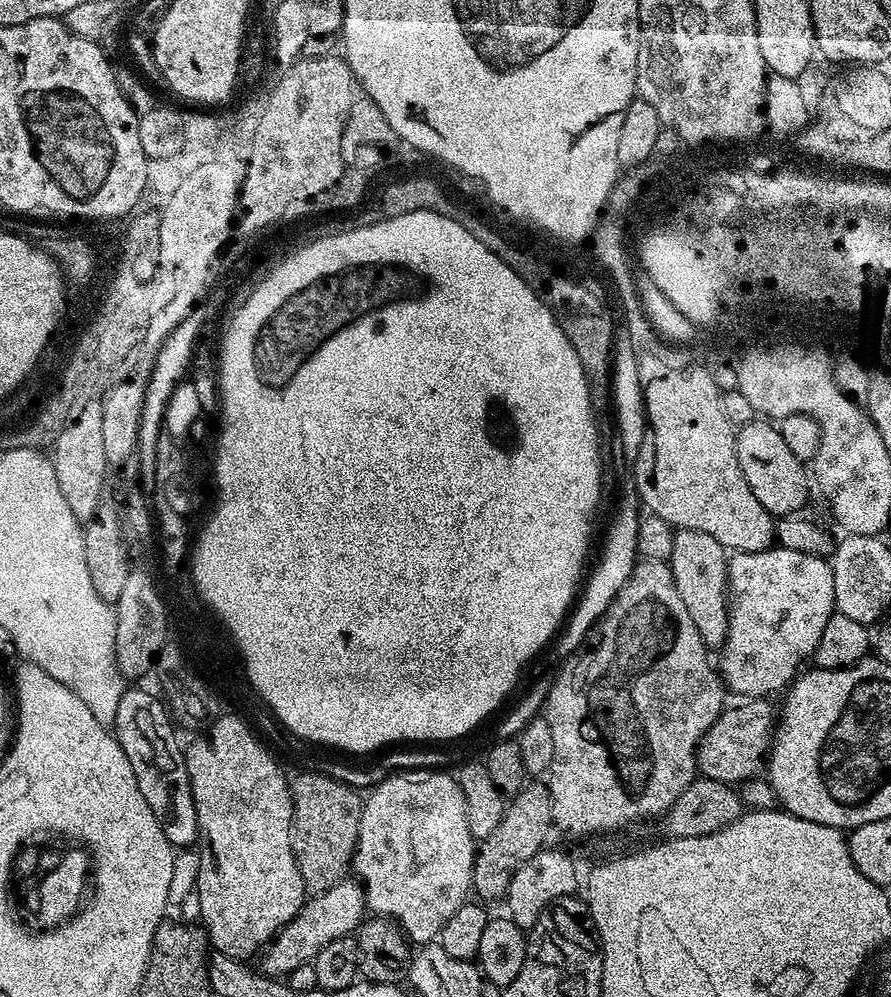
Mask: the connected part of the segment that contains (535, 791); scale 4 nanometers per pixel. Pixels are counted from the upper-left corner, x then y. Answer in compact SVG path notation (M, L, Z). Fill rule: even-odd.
M528 782L507 801L502 822L494 826L494 834L479 841L476 861L472 867L472 887L481 901L503 901L508 894L510 878L534 854L549 843L548 831L553 831L552 799L547 787L540 782Z

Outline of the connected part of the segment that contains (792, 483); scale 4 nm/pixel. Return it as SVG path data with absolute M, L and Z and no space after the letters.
M753 418L751 422L743 425L736 432L736 453L738 454L738 466L742 466L742 474L746 478L746 482L750 486L750 490L754 494L754 498L758 498L758 502L762 502L762 506L767 512L772 513L773 517L779 518L782 516L791 516L793 514L799 513L801 511L800 507L808 500L808 480L810 484L810 476L804 473L805 465L798 458L794 458L794 454L790 454L790 446L786 446L786 441L782 439L782 434L780 433L779 427L775 423L769 422L764 418Z

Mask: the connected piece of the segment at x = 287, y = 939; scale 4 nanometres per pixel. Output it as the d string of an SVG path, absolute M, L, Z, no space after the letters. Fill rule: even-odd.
M355 879L339 880L325 892L315 893L311 898L305 899L295 918L264 949L262 953L264 975L286 978L291 972L298 970L298 966L311 964L322 950L322 946L334 942L334 938L353 935L365 916L364 885Z

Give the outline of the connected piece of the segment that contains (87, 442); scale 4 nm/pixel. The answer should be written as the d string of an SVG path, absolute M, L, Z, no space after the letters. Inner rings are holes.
M88 411L83 420L77 421L60 440L59 451L51 451L50 459L58 474L58 486L62 486L62 498L66 498L77 520L87 522L95 516L105 499L106 487L101 483L104 470L103 445L101 444L100 418L96 411Z

